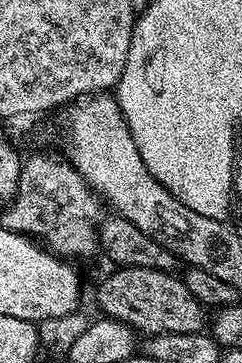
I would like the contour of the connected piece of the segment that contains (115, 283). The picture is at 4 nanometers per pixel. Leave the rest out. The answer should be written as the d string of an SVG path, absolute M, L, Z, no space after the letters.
M118 267L113 271L117 272L111 273L97 288L97 304L108 319L123 322L138 333L149 336L191 334L206 327L206 305L199 303L195 294L187 290L180 275L161 272L158 268Z

